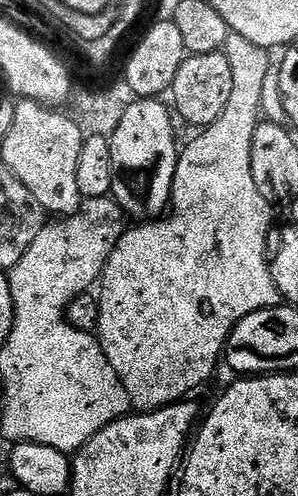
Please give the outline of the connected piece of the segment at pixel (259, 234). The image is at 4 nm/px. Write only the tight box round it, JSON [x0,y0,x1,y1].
[95,32,282,411]

